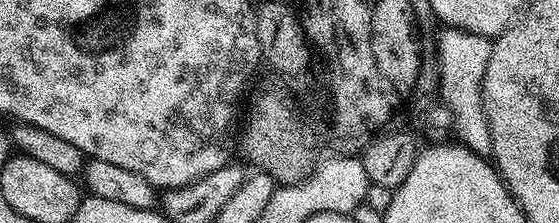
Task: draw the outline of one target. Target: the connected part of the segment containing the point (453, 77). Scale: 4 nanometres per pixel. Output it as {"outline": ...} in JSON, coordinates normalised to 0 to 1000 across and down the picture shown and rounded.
{"outline":[[[796,126],[780,188],[780,269],[784,296],[784,413],[801,444],[801,466],[816,493],[825,538],[825,596],[830,596],[828,646],[848,682],[866,695],[878,673],[877,570],[869,552],[869,516],[859,439],[862,354],[869,336],[869,283],[877,283],[880,184],[871,166],[857,166],[835,148],[832,130]]]}

